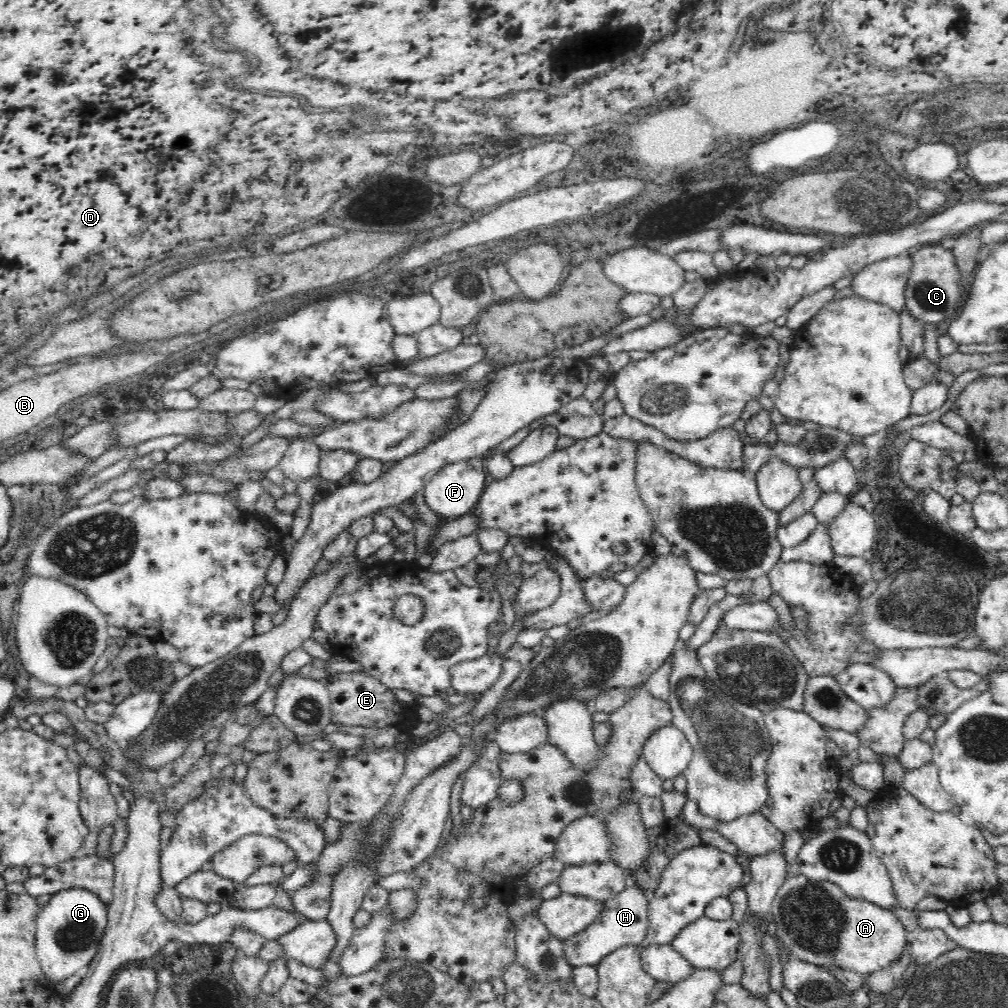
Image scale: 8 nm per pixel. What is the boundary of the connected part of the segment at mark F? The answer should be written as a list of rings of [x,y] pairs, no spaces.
[[[482,456],[470,457],[468,460],[461,460],[454,464],[447,464],[438,471],[438,474],[423,488],[425,501],[428,507],[440,516],[451,518],[461,517],[472,513],[473,508],[478,504],[487,485],[486,469],[482,463]]]

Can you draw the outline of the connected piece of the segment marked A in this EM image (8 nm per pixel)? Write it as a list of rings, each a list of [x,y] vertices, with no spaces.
[[[802,873],[786,877],[771,904],[773,921],[767,926],[773,937],[781,938],[793,958],[821,967],[842,967],[868,975],[893,963],[910,941],[910,934],[890,909],[848,896],[830,881],[812,881]]]

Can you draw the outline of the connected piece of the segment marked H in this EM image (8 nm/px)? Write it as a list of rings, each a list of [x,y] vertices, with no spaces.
[[[629,881],[618,896],[604,902],[600,916],[588,928],[563,942],[563,955],[568,964],[574,967],[596,966],[600,960],[614,952],[615,948],[627,944],[640,946],[646,936],[648,925],[649,903],[645,892],[633,881]]]

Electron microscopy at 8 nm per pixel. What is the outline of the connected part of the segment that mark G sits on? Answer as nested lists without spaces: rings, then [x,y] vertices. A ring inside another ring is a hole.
[[[67,888],[55,892],[37,916],[36,952],[50,988],[72,975],[83,974],[96,956],[107,925],[104,901],[84,888]]]

